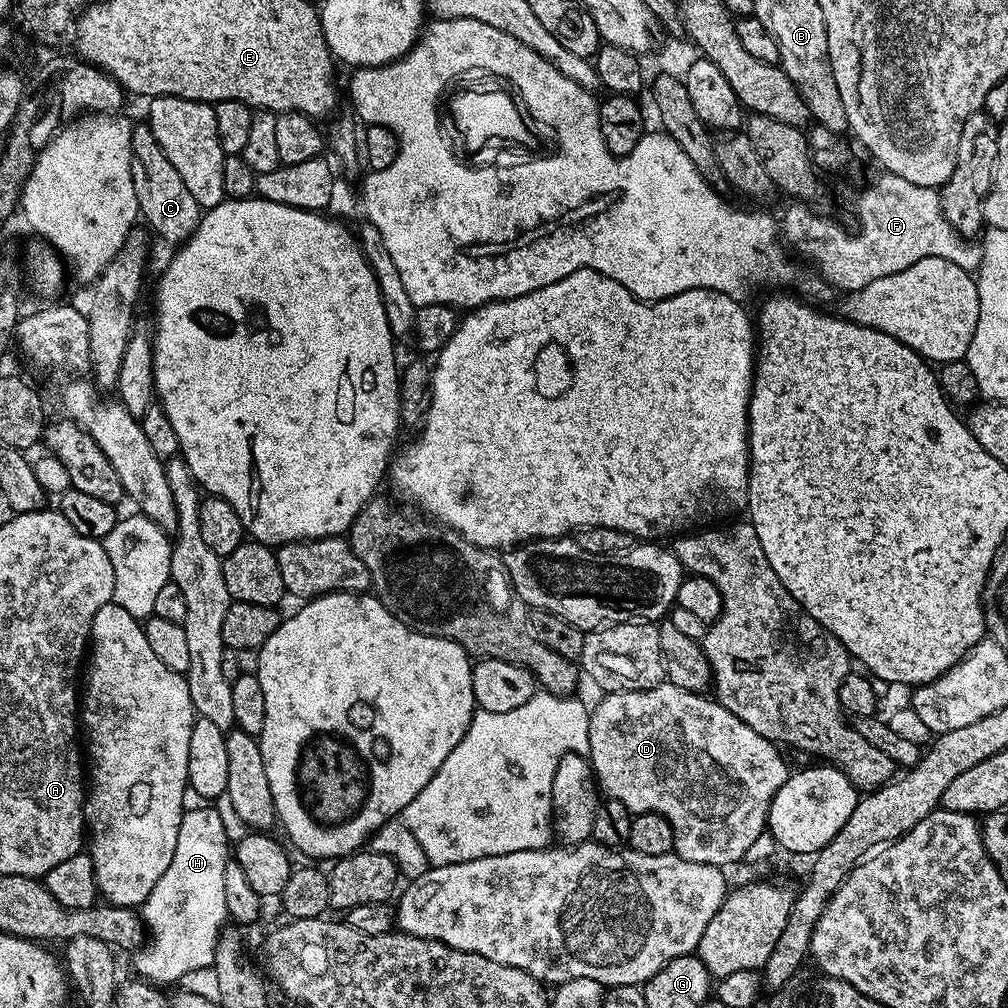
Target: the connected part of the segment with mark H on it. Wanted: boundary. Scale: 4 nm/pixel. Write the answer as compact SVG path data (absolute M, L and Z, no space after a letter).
M198 806L185 809L170 865L140 906L150 941L133 953L135 973L160 986L190 972L209 969L220 931L228 920L224 868L230 859L230 841L216 808Z

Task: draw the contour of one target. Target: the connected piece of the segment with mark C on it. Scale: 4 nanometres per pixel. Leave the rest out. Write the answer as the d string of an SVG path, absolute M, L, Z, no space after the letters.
M146 122L135 123L131 132L131 150L136 169L133 169L134 194L137 195L140 216L150 228L171 246L178 246L192 236L202 215L186 182L162 152L153 131Z

